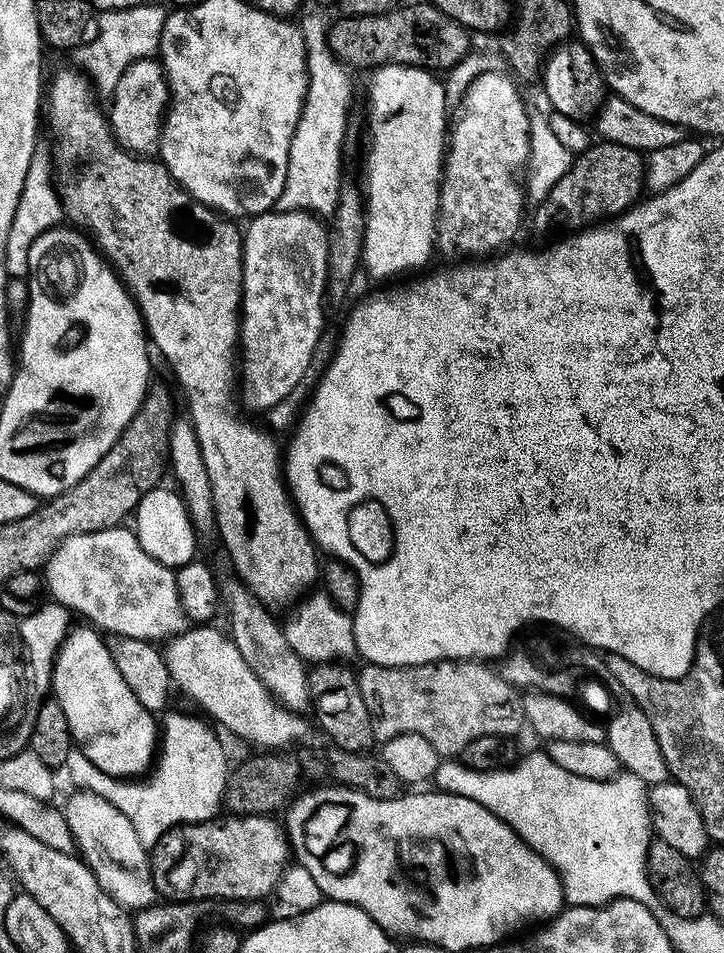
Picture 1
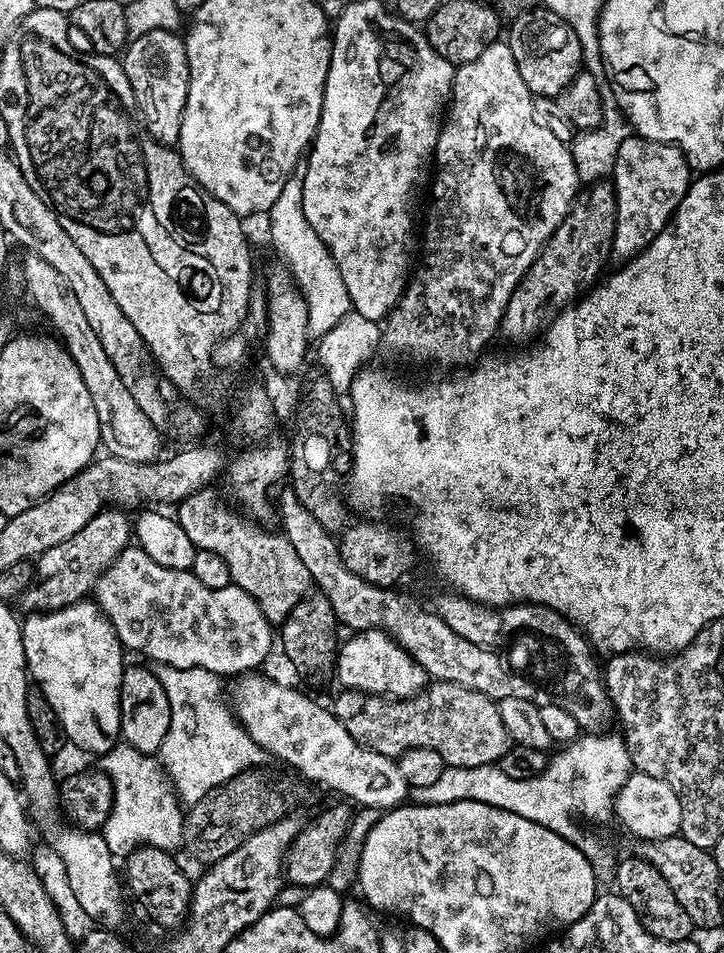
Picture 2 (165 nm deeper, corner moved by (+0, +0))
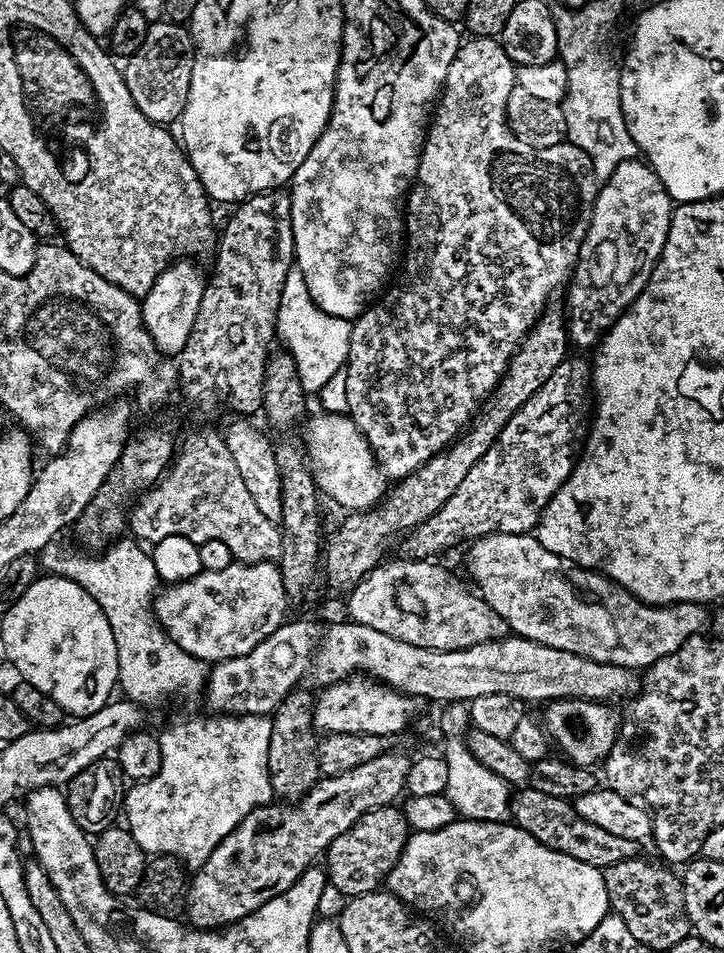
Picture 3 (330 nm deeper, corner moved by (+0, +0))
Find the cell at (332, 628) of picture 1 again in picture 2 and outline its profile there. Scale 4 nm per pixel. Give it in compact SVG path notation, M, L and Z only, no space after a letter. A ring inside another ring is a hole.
M212 486L205 487L193 496L186 497L178 504L174 515L182 530L190 534L190 542L194 542L199 550L218 554L222 562L230 566L232 583L246 590L246 594L258 602L258 608L262 614L266 614L268 621L273 626L279 626L284 623L290 610L294 610L296 603L313 591L310 570L306 570L306 562L298 558L294 546L290 546L283 534L279 531L267 532L264 529L267 527L237 510L214 489Z

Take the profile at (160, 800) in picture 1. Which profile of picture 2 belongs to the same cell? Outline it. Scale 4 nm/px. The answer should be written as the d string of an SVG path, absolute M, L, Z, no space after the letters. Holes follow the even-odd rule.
M123 742L114 744L104 760L104 771L112 784L112 808L100 833L108 848L114 854L133 846L177 851L183 843L184 812L160 762Z

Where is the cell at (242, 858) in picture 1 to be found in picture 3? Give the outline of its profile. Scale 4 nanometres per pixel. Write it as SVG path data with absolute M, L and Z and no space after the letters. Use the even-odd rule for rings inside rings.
M387 804L381 808L370 810L358 822L354 822L354 826L350 826L346 830L346 834L342 834L338 838L334 838L334 842L330 842L326 853L326 861L328 860L328 864L326 863L327 883L337 887L347 898L377 891L385 883L390 870L394 870L409 835L408 819L399 807Z

